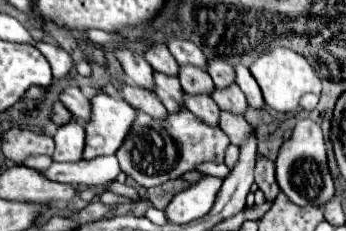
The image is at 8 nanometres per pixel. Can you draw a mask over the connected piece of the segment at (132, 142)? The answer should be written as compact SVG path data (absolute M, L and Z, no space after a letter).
M182 108L178 114L170 114L168 120L152 120L148 114L138 112L136 124L116 156L128 176L132 176L144 188L154 188L184 176L204 162L222 164L228 144L230 140L224 136L224 132L220 132L220 128L204 124L198 116L192 116L188 108Z

